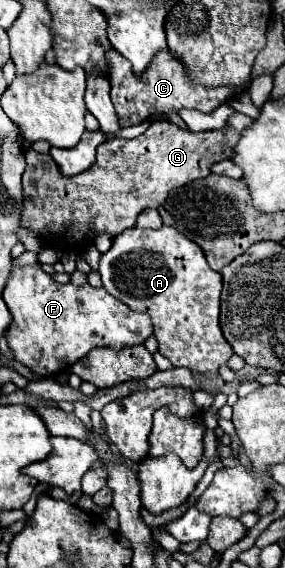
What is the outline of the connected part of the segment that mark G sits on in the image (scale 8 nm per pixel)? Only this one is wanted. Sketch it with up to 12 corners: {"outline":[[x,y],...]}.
{"outline":[[252,119],[152,121],[62,177],[28,149],[22,225],[46,243],[116,237],[232,159]]}

